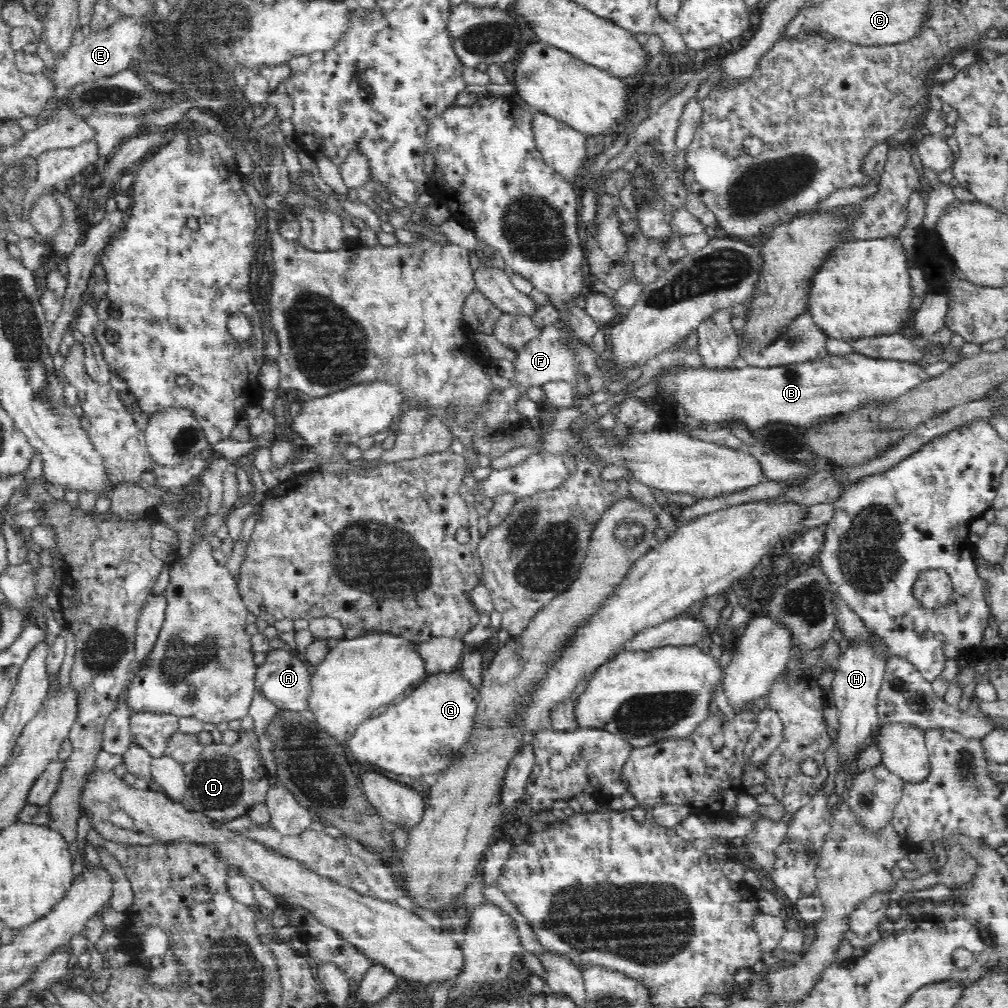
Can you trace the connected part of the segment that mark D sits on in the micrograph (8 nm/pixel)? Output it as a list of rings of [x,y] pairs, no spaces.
[[[256,729],[242,730],[238,740],[231,745],[226,743],[212,743],[204,745],[198,755],[198,766],[189,779],[189,790],[192,792],[192,802],[200,812],[216,822],[225,823],[248,815],[249,810],[265,802],[270,790],[268,769],[264,766],[260,755],[258,732]]]

